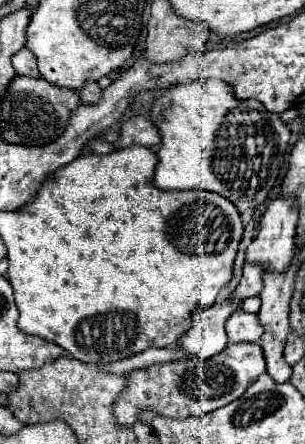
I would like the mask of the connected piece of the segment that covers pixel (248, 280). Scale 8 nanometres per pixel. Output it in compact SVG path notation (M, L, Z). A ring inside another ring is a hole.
M244 265L244 275L240 279L240 285L236 287L236 297L246 299L252 295L258 295L262 289L262 269L258 269L258 265Z

